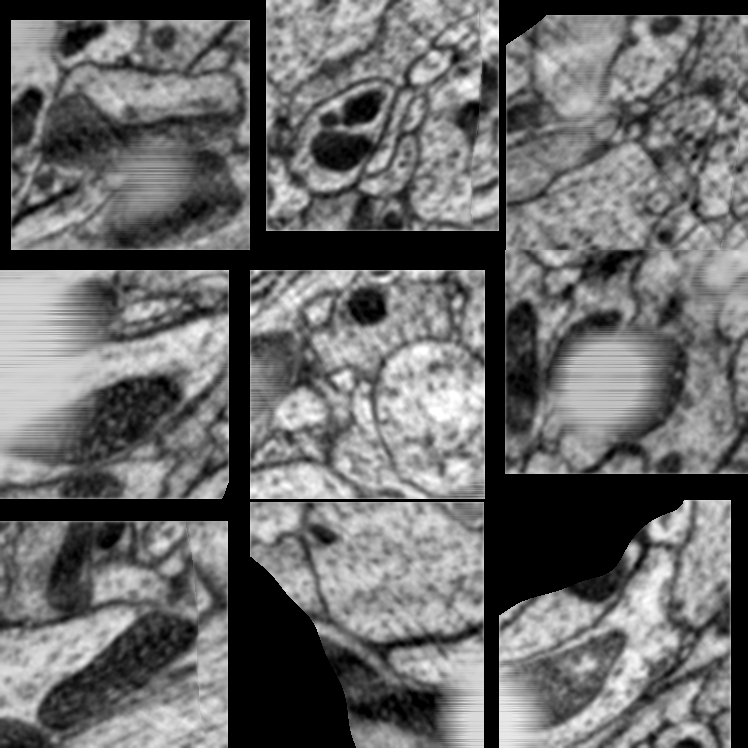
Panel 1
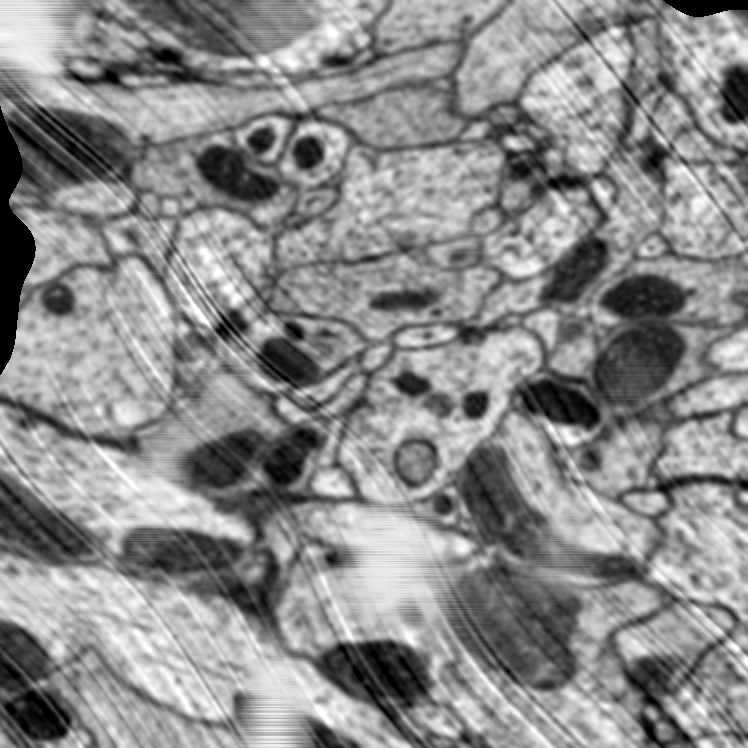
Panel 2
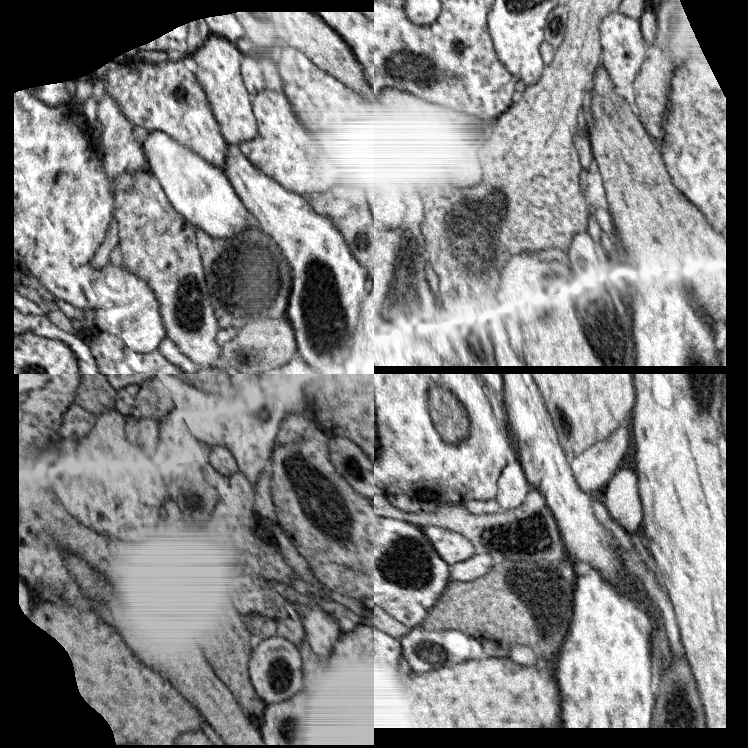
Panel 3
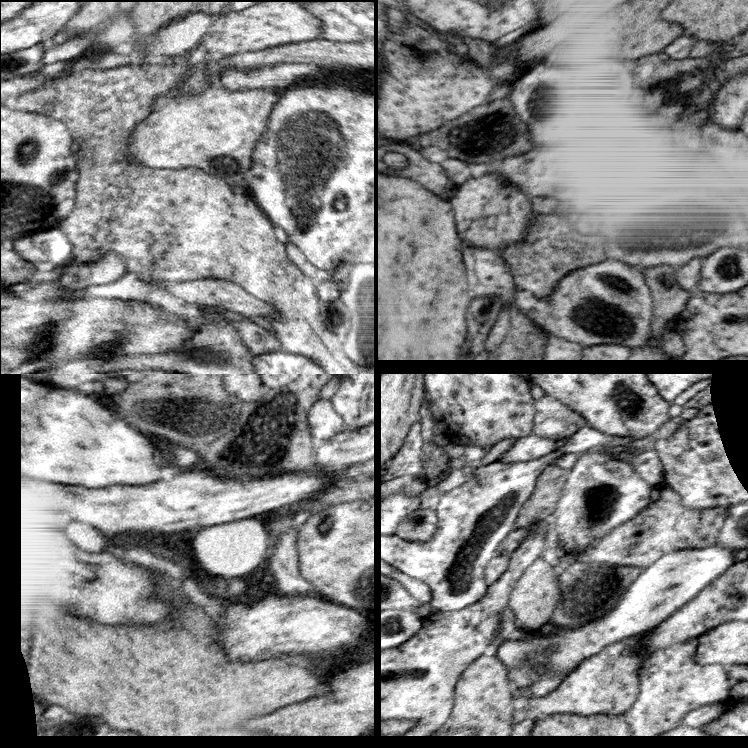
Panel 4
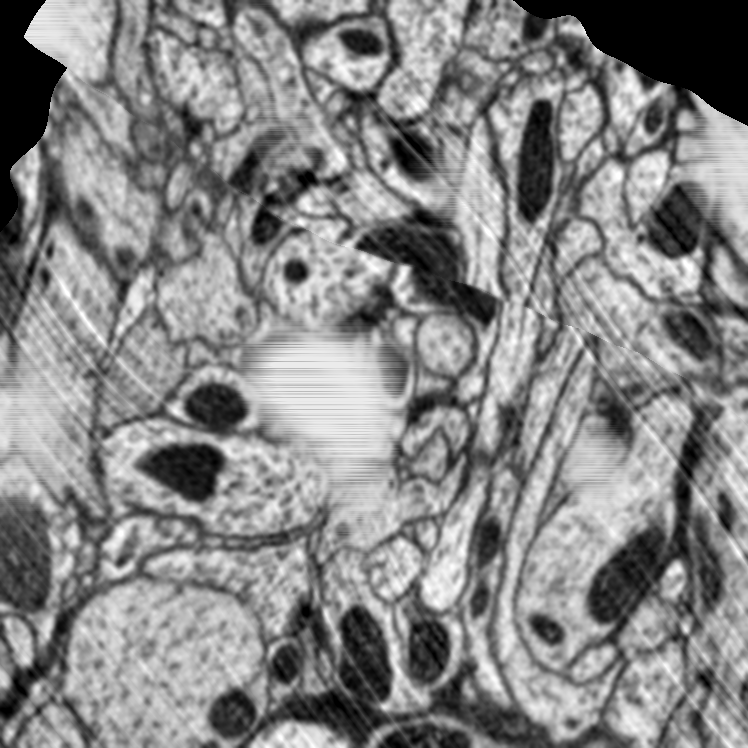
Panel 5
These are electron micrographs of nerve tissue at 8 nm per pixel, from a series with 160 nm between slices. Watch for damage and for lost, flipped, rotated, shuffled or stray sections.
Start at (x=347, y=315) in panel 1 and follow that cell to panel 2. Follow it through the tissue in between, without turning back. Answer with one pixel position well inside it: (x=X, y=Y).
(x=205, y=172)

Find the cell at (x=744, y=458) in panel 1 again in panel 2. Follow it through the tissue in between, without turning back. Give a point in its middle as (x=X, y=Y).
(x=720, y=551)

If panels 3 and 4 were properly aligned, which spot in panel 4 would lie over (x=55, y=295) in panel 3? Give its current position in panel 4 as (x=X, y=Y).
(x=695, y=422)

